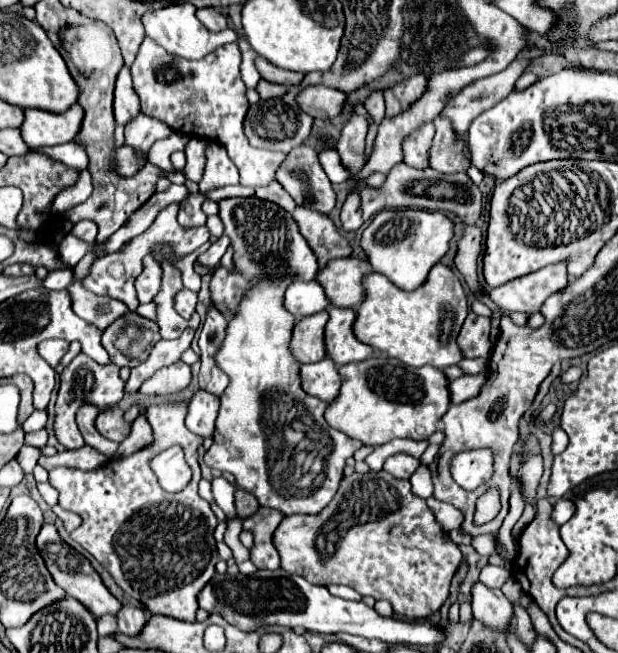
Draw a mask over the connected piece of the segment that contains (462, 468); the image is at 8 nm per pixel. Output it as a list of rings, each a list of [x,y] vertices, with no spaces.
[[[477,449],[458,453],[450,463],[454,481],[464,489],[478,489],[494,475],[494,453],[490,449]]]

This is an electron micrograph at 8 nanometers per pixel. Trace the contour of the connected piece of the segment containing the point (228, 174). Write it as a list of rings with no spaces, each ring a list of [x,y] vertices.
[[[210,153],[206,161],[206,171],[200,181],[200,191],[210,191],[212,187],[236,185],[238,183],[238,169],[228,159],[226,153]]]

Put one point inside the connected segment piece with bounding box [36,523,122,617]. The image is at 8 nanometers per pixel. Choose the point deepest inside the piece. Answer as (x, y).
(71, 570)

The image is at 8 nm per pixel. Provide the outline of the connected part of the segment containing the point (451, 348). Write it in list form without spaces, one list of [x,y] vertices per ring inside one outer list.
[[[438,263],[430,271],[424,287],[416,291],[396,289],[384,275],[370,273],[364,277],[364,289],[366,299],[356,309],[358,317],[354,323],[354,333],[362,343],[412,367],[432,365],[446,369],[464,359],[456,337],[466,319],[466,295],[452,269]]]

